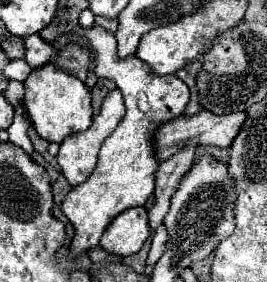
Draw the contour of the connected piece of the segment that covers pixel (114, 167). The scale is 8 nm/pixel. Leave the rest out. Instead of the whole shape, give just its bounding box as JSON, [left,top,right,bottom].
[63,24,191,252]

